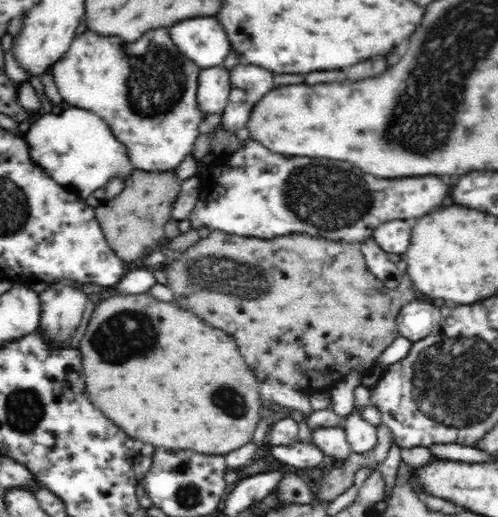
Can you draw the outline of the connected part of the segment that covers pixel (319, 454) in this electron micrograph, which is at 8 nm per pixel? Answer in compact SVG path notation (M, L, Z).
M298 440L287 446L267 445L266 449L283 466L289 465L292 468L313 468L325 458L325 453L317 445L303 443Z

